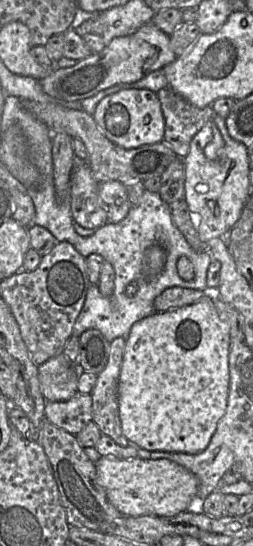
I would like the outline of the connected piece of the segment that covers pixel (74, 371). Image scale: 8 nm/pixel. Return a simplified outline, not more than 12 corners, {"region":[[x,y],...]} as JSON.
{"region":[[62,353],[38,366],[47,402],[68,401],[85,371]]}

